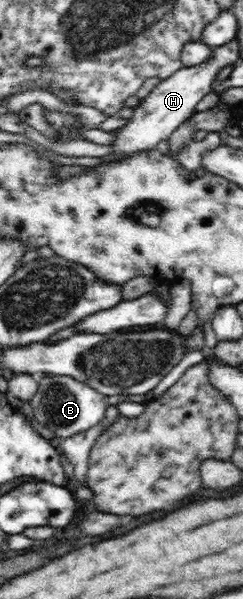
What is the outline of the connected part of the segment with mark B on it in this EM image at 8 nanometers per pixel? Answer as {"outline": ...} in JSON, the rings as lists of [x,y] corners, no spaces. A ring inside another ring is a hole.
{"outline":[[[42,375],[38,379],[38,390],[29,403],[33,407],[34,418],[57,437],[69,438],[79,432],[85,432],[104,419],[108,407],[107,397],[88,384],[70,376]]]}

